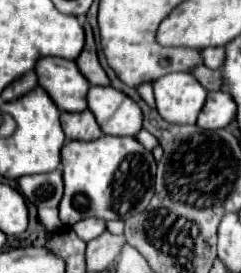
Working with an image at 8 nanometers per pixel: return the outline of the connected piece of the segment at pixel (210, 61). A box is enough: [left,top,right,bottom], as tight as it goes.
[203,48,225,68]

